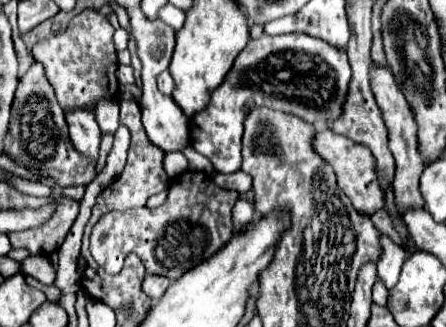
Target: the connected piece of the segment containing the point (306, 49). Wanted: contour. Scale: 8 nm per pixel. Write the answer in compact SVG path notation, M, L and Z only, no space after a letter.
M307 33L263 35L251 39L237 55L223 85L213 91L209 107L191 119L191 145L197 153L213 161L215 171L233 173L239 169L241 161L243 121L253 107L265 105L271 109L283 109L295 113L307 123L319 125L341 115L349 81L351 67L347 55L323 39Z

